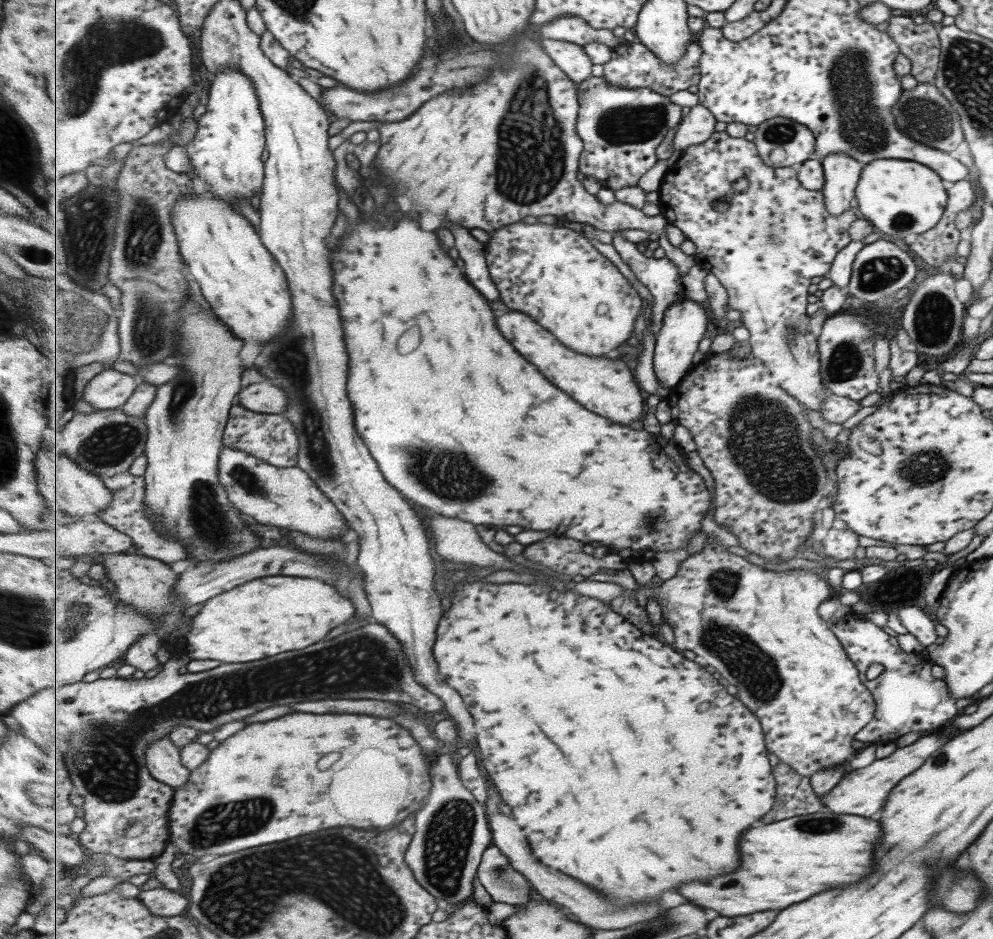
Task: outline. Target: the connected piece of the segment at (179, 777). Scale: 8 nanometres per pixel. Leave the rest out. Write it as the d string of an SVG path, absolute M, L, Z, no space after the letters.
M167 736L148 748L146 759L152 775L176 791L187 784L192 774L183 763L181 749Z

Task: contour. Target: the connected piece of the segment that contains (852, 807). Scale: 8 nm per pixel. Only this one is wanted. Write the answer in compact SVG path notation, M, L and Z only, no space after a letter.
M937 730L933 733L926 734L925 736L919 737L916 741L909 745L896 749L891 752L887 757L877 759L875 762L871 762L869 766L865 766L855 770L848 770L839 782L828 790L824 796L819 796L819 802L823 804L824 808L833 812L833 814L857 814L857 816L871 816L875 812L879 812L883 808L883 802L889 794L889 790L901 780L905 778L907 774L911 774L913 770L917 770L925 758L937 750L941 744L945 744L945 740L949 740L949 736L945 736Z

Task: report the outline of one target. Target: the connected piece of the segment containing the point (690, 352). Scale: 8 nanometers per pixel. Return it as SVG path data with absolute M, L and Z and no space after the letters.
M686 297L669 308L665 315L665 326L656 336L654 355L654 367L658 380L665 389L679 386L693 368L693 356L699 351L701 341L705 339L707 324L709 324L709 318L700 302Z

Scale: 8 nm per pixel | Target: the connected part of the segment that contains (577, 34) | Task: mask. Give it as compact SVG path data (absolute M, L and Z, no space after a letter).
M565 15L544 24L540 28L540 34L542 37L580 44L582 47L593 41L602 42L612 49L625 44L623 36L615 36L612 29L593 28L587 20L573 15Z

